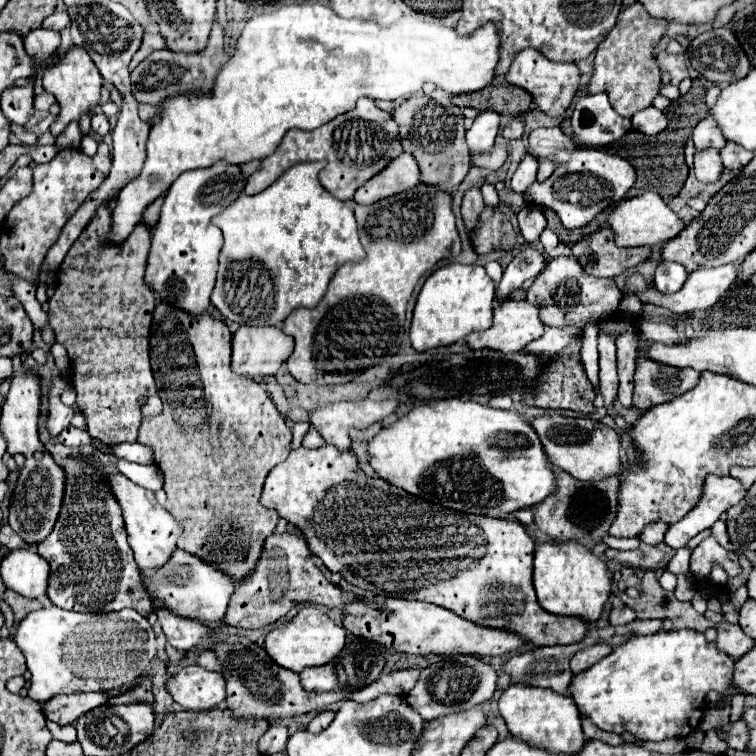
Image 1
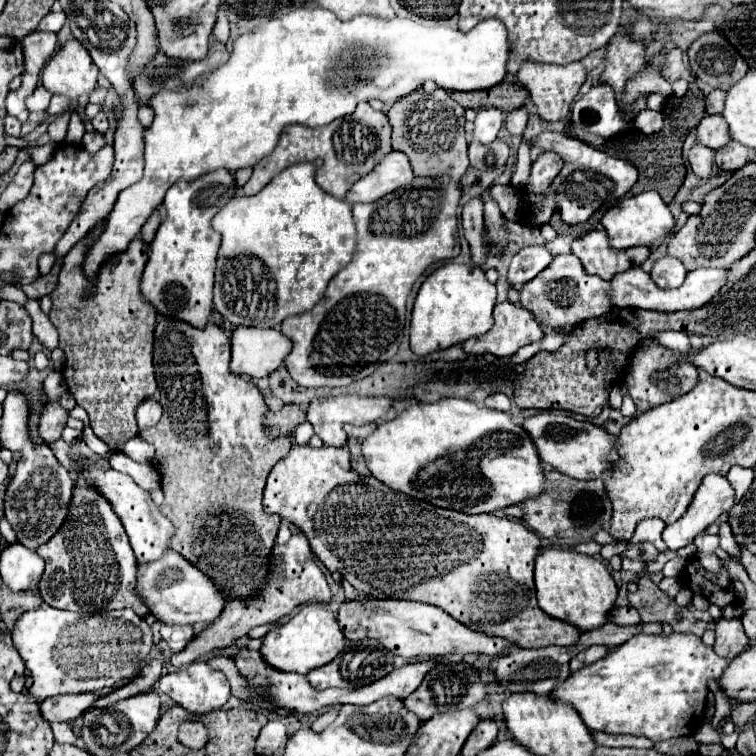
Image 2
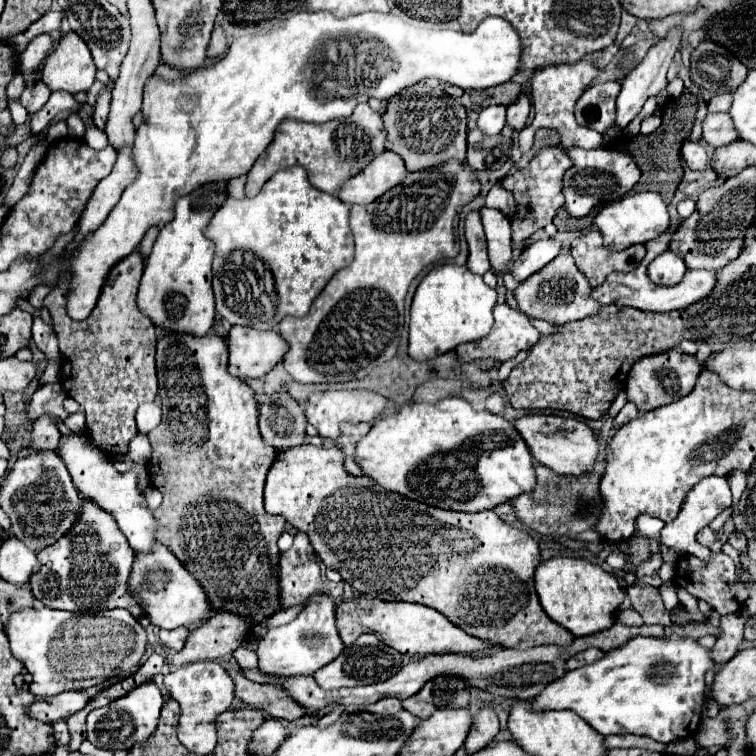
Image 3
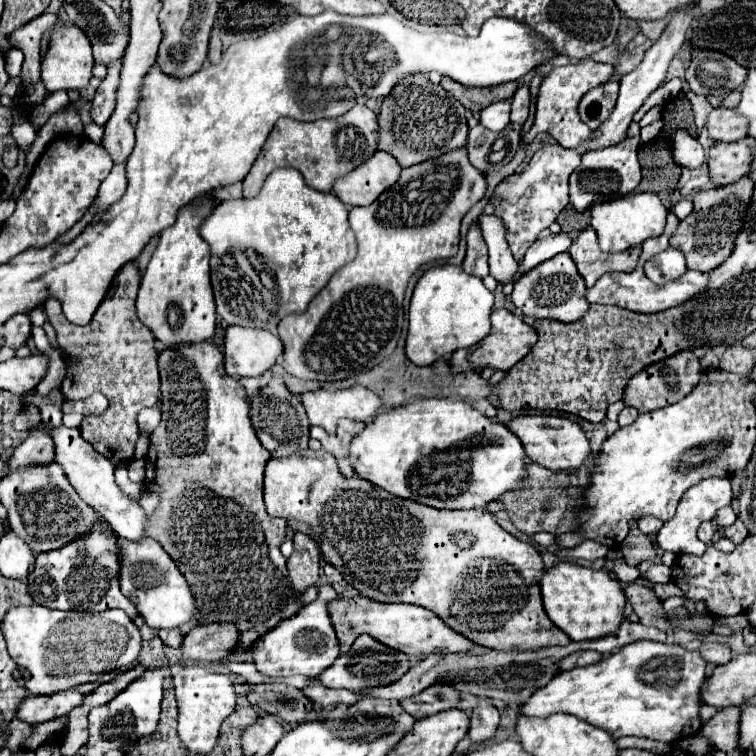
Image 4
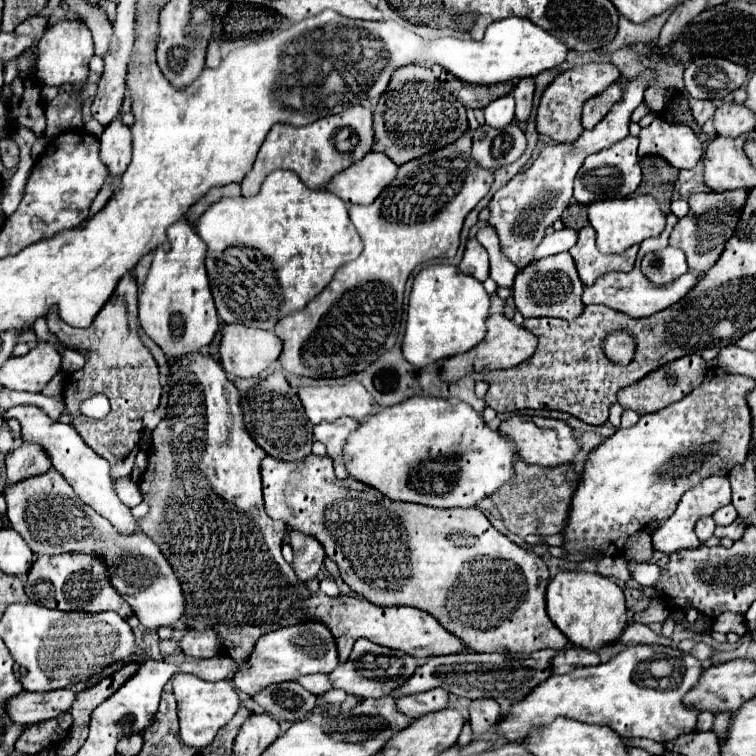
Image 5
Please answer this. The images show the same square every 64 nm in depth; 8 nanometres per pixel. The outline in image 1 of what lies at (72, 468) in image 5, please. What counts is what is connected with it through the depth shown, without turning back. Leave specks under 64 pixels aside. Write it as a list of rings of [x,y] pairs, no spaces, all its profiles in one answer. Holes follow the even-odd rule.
[[[108,474],[106,480],[108,480],[108,486],[110,486],[116,502],[122,508],[124,524],[126,524],[126,530],[128,530],[128,544],[134,550],[134,558],[136,558],[138,568],[140,570],[158,568],[176,550],[176,540],[180,536],[180,524],[176,522],[176,518],[170,512],[166,512],[156,502],[154,492],[150,492],[150,490],[134,484],[124,474]]]

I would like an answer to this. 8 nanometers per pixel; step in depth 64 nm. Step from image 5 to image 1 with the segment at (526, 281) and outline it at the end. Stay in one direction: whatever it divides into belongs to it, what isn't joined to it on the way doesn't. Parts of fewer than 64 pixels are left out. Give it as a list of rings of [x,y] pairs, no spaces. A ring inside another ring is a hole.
[[[558,256],[548,262],[544,272],[536,276],[532,286],[526,290],[526,300],[540,306],[540,320],[546,326],[578,326],[584,328],[588,322],[600,322],[616,312],[622,292],[612,278],[596,278],[582,270],[574,256]]]

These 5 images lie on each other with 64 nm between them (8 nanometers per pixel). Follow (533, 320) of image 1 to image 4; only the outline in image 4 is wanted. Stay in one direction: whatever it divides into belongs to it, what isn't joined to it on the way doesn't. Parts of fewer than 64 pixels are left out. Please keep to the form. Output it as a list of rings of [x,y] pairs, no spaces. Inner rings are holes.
[[[496,310],[492,312],[490,316],[492,320],[492,328],[490,328],[490,334],[480,342],[480,344],[474,344],[472,348],[464,348],[464,350],[456,350],[454,354],[448,356],[448,364],[450,364],[450,370],[452,374],[458,374],[458,372],[466,372],[466,370],[480,370],[480,368],[494,368],[494,370],[510,370],[516,362],[520,362],[530,350],[532,346],[536,344],[538,336],[536,336],[536,330],[528,324],[524,324],[520,320],[520,316],[516,314],[510,314],[508,310]]]

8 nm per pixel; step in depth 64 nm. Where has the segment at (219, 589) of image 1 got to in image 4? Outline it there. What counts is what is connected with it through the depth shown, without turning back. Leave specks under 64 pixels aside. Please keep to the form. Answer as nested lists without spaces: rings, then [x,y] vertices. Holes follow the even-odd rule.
[[[120,538],[120,590],[122,594],[132,600],[138,614],[144,618],[144,622],[150,628],[178,628],[186,622],[190,622],[190,616],[196,614],[196,606],[192,602],[192,594],[188,588],[188,582],[184,576],[180,576],[180,570],[172,562],[170,556],[166,556],[164,548],[152,538],[142,538],[138,542],[122,540]]]

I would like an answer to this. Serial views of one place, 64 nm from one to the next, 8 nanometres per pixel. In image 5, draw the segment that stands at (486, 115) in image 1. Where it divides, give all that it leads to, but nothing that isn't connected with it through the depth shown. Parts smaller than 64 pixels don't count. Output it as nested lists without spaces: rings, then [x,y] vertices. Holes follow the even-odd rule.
[[[512,94],[500,96],[498,100],[484,108],[484,116],[486,124],[494,128],[504,128],[504,124],[510,124],[514,120],[514,96]]]

